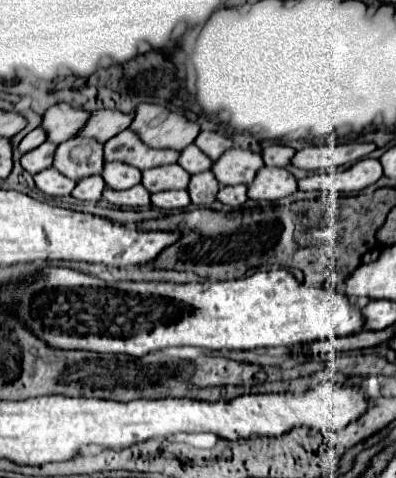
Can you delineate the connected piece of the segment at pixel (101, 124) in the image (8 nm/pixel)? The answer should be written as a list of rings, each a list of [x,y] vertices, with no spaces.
[[[93,110],[85,126],[79,130],[79,138],[93,138],[97,142],[107,142],[111,136],[129,128],[133,114],[125,114],[119,110]]]

